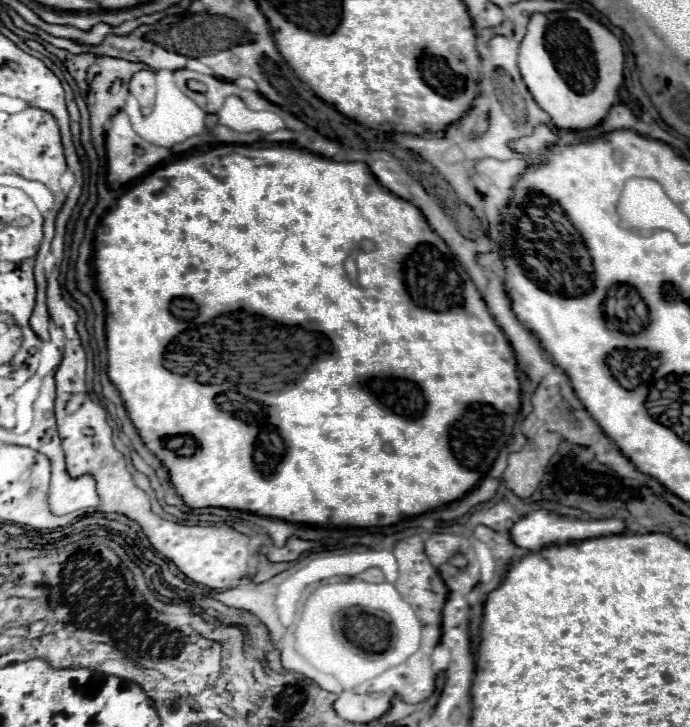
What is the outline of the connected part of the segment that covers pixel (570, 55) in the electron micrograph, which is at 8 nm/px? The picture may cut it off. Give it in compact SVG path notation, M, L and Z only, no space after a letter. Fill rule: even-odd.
M558 10L548 14L532 14L524 40L520 42L518 66L522 80L542 110L546 110L552 122L562 130L592 128L602 122L608 110L618 100L618 88L624 80L624 52L620 40L598 20L580 10Z

